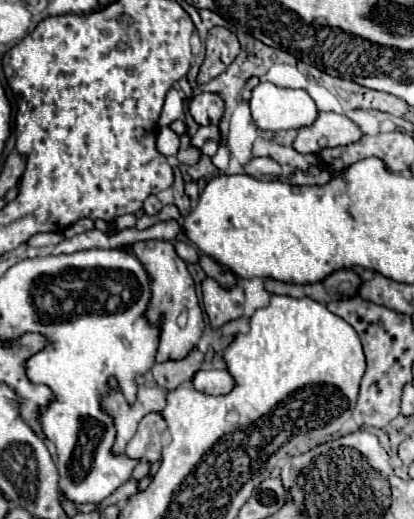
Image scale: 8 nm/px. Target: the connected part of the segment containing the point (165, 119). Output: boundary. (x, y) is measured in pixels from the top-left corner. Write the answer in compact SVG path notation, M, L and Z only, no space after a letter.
M170 89L168 95L166 95L162 113L158 117L158 127L166 127L166 125L170 125L172 121L176 121L180 117L182 117L182 97L176 89Z

